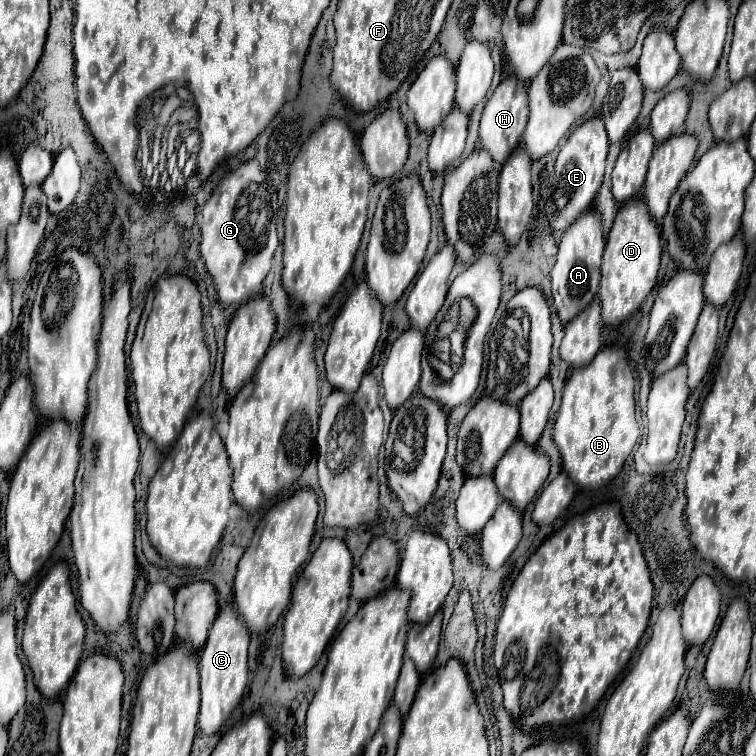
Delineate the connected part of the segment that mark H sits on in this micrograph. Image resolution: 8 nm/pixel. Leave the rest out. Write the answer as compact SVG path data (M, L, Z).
M515 75L505 77L497 85L497 89L493 91L491 99L485 105L483 117L481 117L481 129L479 129L479 141L481 141L483 149L487 149L491 153L495 163L501 165L507 159L507 155L511 155L511 151L519 145L519 139L527 125L527 115L529 115L529 103L527 103L525 83L521 79L517 79Z

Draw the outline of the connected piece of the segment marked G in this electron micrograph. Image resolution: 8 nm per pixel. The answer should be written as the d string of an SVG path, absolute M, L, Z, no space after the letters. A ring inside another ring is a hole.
M255 159L245 161L213 189L203 207L201 257L215 281L217 299L223 307L239 307L251 299L253 293L257 295L271 269L277 247L277 191L273 185L265 187L265 181L267 175Z

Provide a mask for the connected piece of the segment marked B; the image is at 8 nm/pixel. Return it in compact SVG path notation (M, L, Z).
M605 347L581 369L573 369L565 381L561 407L553 425L553 441L563 459L563 471L583 487L605 485L621 469L639 439L635 419L635 379L621 347Z

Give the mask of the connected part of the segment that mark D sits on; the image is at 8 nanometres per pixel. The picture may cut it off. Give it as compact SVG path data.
M629 199L619 209L613 227L607 235L607 247L601 265L601 317L605 325L619 325L631 313L639 309L643 299L651 293L657 281L659 261L661 261L661 237L647 205L641 199Z

